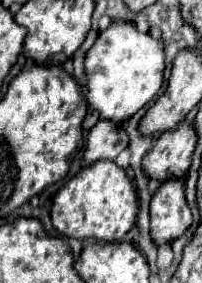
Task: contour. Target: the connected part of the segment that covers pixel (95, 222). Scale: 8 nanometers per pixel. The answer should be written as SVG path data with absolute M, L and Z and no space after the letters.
M99 160L83 168L75 178L71 178L53 198L51 222L53 228L69 238L93 238L97 242L121 242L137 220L137 194L127 178L125 170L115 162Z

